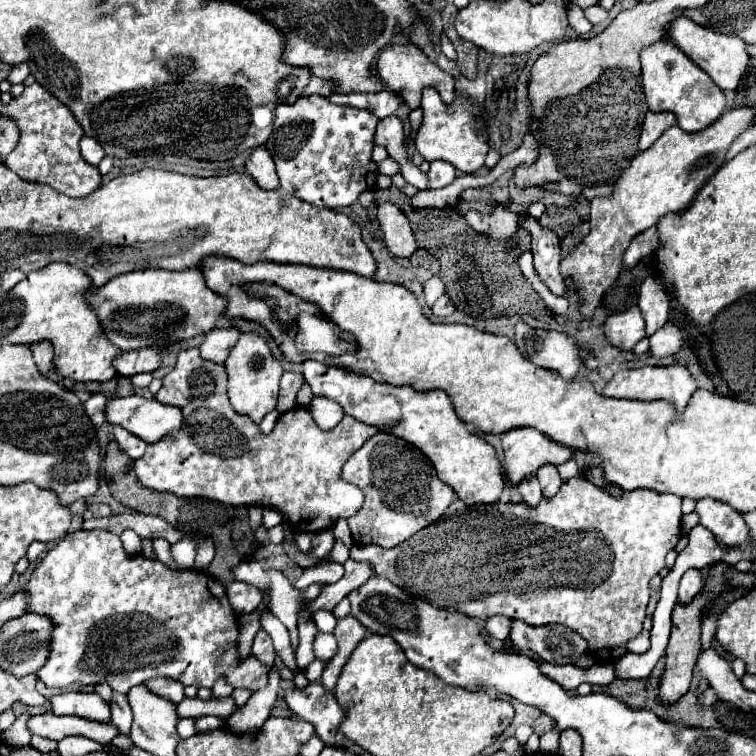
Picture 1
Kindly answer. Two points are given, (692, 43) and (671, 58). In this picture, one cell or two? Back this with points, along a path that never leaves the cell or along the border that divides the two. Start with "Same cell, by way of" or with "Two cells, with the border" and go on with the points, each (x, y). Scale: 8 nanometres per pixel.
Two cells, with the border (663, 39), (665, 41), (672, 41), (672, 44), (675, 44), (677, 49), (680, 49), (696, 66), (699, 66), (712, 78)

